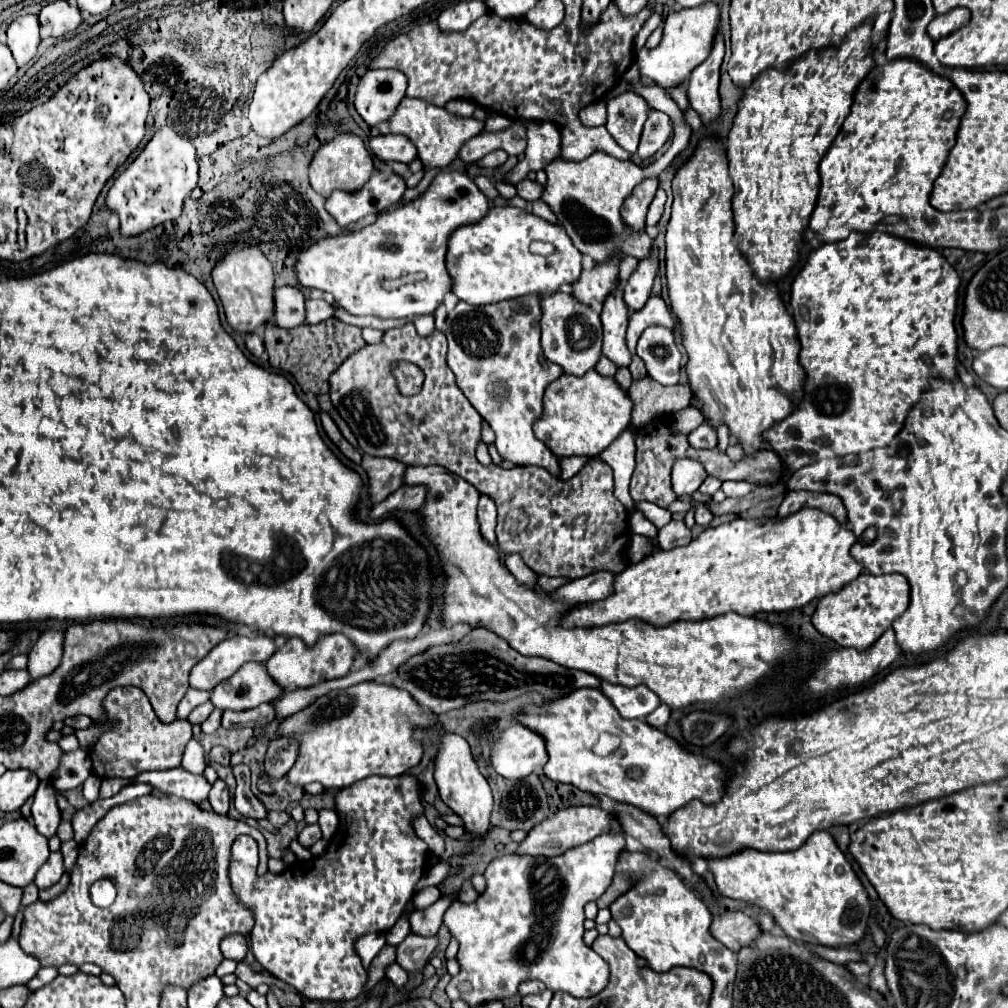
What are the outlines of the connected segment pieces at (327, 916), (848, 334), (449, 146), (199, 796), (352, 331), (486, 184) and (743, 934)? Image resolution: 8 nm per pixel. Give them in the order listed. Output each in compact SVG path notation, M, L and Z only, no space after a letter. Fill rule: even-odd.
M403 774L403 776L395 776L395 778L385 778L385 776L369 776L353 786L347 786L347 788L341 788L337 794L335 794L335 812L337 816L341 818L339 822L339 830L337 834L331 838L327 850L323 856L313 856L311 860L307 862L297 862L293 866L287 866L285 872L281 874L271 874L267 872L263 878L257 878L257 886L261 888L261 894L267 894L267 902L259 902L257 906L267 906L267 910L257 910L259 914L265 914L265 916L255 916L255 926L251 930L251 952L253 956L257 958L257 962L275 978L279 978L281 982L293 986L301 996L309 998L309 1000L353 1000L357 998L361 992L365 992L365 984L369 980L367 972L363 970L361 966L361 958L359 954L355 952L355 942L365 936L365 934L371 934L371 932L383 932L387 934L395 922L403 916L405 912L405 906L407 902L413 898L415 894L415 888L417 888L417 882L427 874L429 870L429 848L427 844L415 834L413 830L413 820L417 816L423 816L425 814L425 808L421 804L421 786L419 786L419 780L417 776L413 774Z
M853 230L849 238L833 242L833 244L821 244L817 250L811 252L805 268L797 274L793 286L791 286L791 308L793 308L793 320L797 329L797 336L801 346L799 360L807 372L807 384L805 384L805 398L799 404L799 408L793 412L793 416L787 416L781 424L775 424L765 436L769 436L769 446L779 452L781 460L785 460L787 470L795 472L807 464L815 464L819 460L827 460L831 456L845 456L845 454L859 454L875 448L887 446L903 428L903 422L909 414L909 410L919 402L921 394L929 390L931 378L941 380L957 380L959 378L959 358L957 358L957 330L955 330L955 314L957 314L957 300L959 300L959 288L961 288L961 276L957 270L945 260L945 256L937 248L913 244L911 240L891 236L887 232L859 232Z
M405 96L399 102L397 112L393 114L393 118L387 124L393 134L403 134L417 146L419 158L421 158L425 170L435 168L435 166L441 166L441 168L449 166L457 158L461 146L483 130L483 122L479 122L475 118L459 118L459 116L449 114L445 108L439 108L425 100L409 98L409 96Z
M183 768L161 770L161 772L141 772L139 776L135 776L135 782L145 782L163 794L179 796L193 804L205 802L211 790L211 784L203 776L191 774Z
M327 318L319 324L301 326L293 330L279 328L269 322L265 326L265 350L269 354L269 362L273 368L281 368L291 372L295 380L301 384L303 392L311 392L315 396L329 394L329 376L355 352L359 352L367 342L361 338L361 328L351 324L341 324L337 318Z
M477 176L475 178L475 184L479 186L479 190L489 198L489 200L495 200L499 194L497 194L497 190L495 190L495 186L493 186L493 182L487 178L487 176Z
M725 912L715 916L711 924L711 934L725 944L729 950L739 952L743 946L749 946L763 934L759 922L743 912Z

